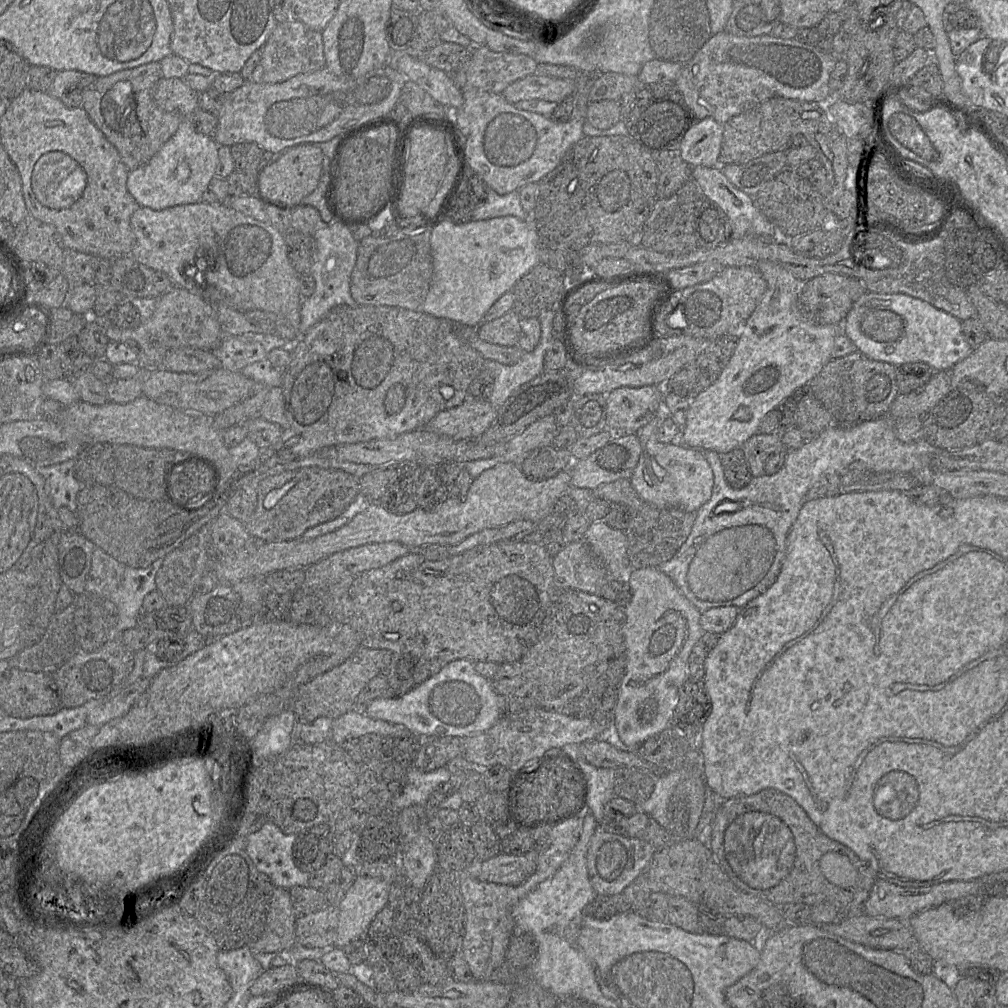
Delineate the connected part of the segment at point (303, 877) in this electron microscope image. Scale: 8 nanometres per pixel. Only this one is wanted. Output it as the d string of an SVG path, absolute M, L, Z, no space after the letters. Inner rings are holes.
M267 821L258 831L247 836L248 856L275 887L291 889L308 886L310 873L300 870L293 860L297 835L287 834Z

